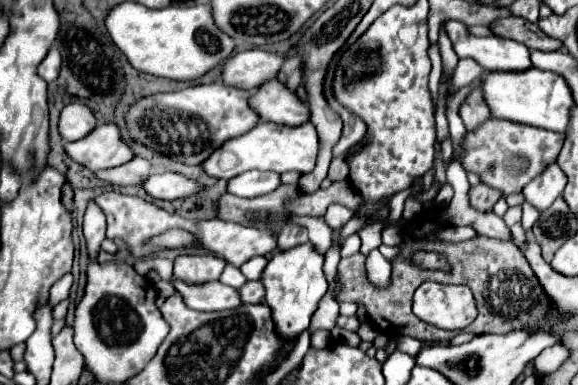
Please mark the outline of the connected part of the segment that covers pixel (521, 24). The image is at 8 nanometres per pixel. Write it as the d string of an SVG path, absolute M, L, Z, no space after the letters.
M519 16L499 18L489 28L495 36L517 40L517 42L525 44L529 50L547 50L547 52L551 52L551 50L561 48L559 40L545 36L545 32L541 32L541 28L535 22L529 22L529 20L519 18Z

